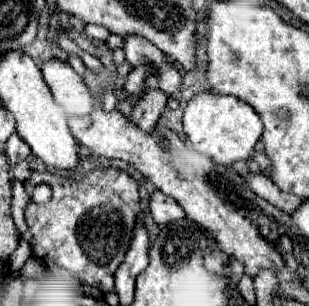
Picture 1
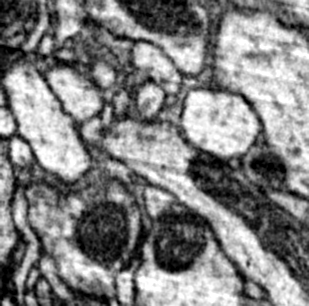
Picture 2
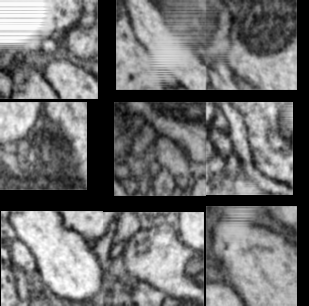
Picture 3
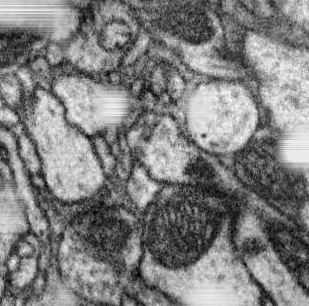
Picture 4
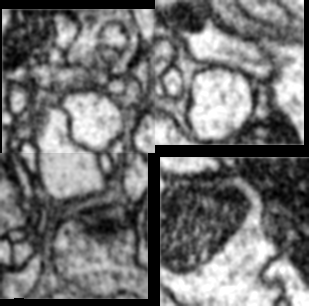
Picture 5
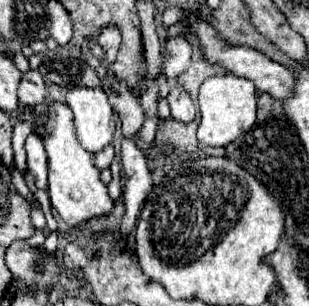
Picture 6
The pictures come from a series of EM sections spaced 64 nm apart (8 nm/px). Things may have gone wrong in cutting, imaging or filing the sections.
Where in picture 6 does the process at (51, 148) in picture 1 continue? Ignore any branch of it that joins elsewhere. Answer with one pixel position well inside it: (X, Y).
(74, 188)

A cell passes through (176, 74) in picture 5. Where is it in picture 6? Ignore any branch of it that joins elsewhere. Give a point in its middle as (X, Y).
(184, 110)

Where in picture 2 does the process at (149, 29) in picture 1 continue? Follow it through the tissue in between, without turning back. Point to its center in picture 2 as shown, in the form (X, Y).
(155, 11)

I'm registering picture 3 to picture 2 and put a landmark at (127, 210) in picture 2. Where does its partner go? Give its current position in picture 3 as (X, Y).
(215, 1)

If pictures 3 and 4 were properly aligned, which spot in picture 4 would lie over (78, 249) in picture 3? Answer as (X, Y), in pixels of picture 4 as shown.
(75, 139)

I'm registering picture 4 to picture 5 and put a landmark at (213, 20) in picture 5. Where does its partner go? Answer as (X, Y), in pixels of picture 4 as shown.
(220, 28)

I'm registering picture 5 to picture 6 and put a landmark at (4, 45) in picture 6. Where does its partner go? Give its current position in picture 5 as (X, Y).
(6, 50)

